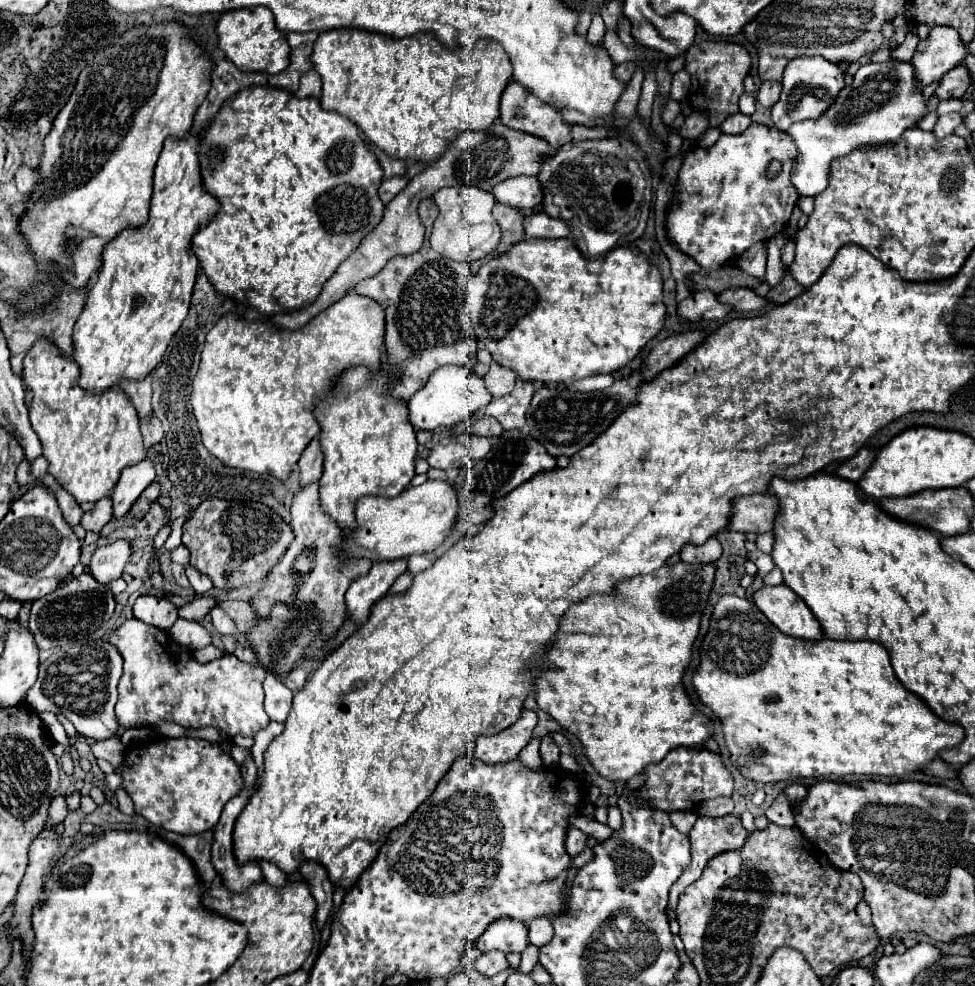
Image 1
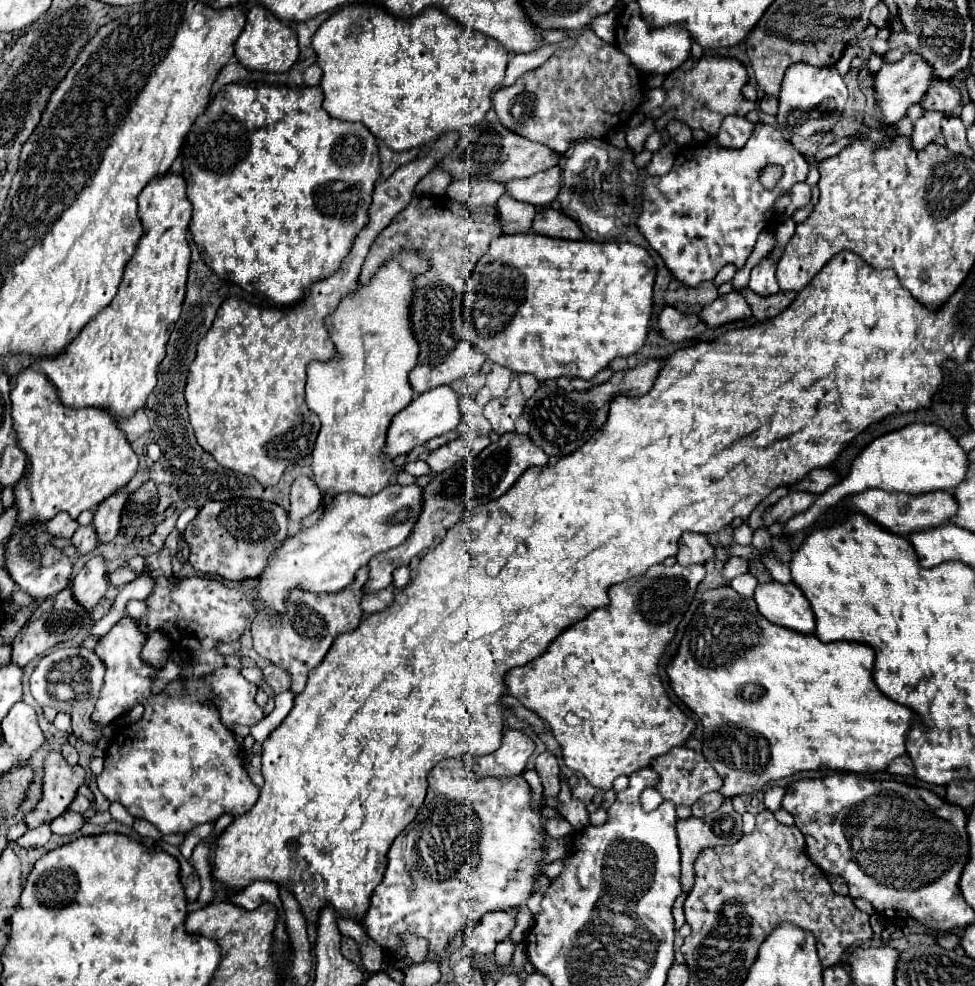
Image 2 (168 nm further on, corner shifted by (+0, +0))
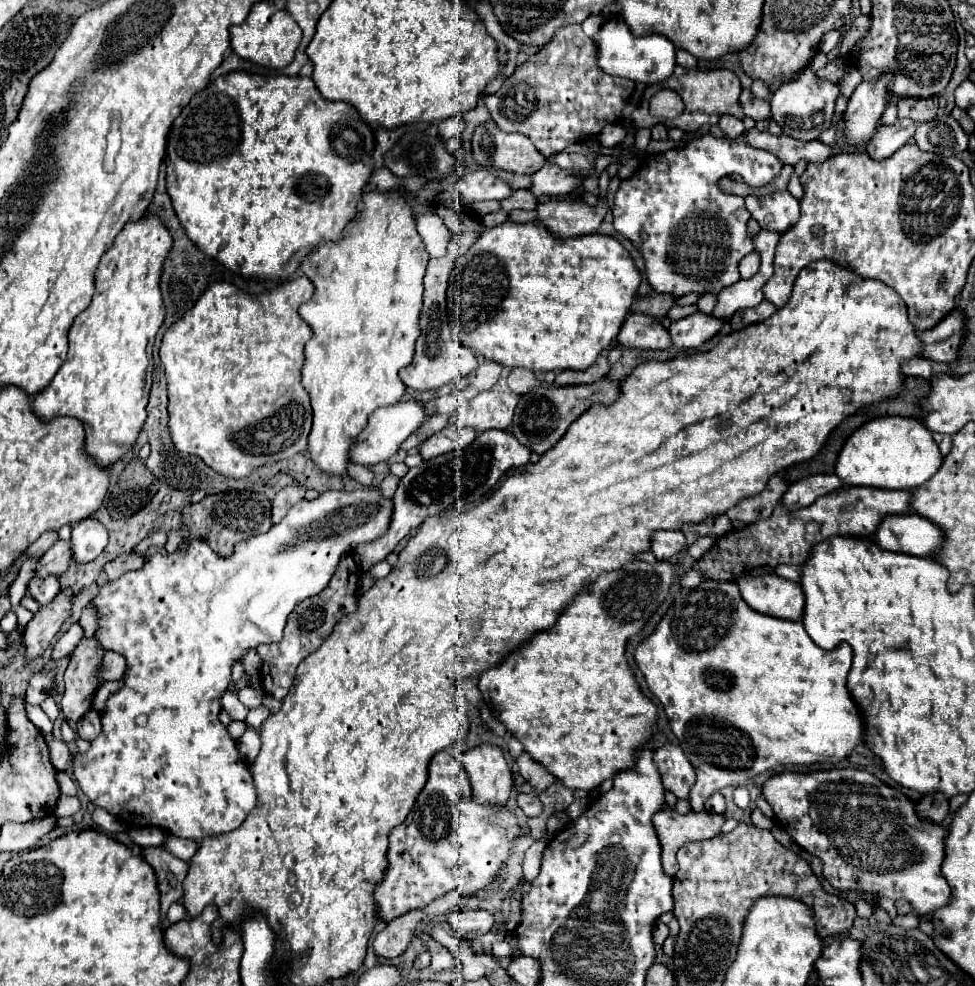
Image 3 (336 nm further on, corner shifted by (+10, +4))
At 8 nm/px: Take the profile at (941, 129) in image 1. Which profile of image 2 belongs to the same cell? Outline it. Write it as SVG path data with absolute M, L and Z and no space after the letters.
M927 111L925 117L915 121L915 129L913 129L913 135L911 135L913 149L923 149L925 145L933 143L935 137L941 135L941 121L943 119L945 119L943 113Z

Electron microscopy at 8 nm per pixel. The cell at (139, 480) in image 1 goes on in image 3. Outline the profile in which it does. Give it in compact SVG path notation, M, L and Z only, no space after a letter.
M83 519L71 529L73 563L91 563L107 545L107 531L95 519Z

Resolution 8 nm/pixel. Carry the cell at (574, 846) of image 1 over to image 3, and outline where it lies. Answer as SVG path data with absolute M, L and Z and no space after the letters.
M519 793L517 795L517 805L521 807L521 811L527 817L535 817L541 813L541 801L537 795L527 795L527 793Z

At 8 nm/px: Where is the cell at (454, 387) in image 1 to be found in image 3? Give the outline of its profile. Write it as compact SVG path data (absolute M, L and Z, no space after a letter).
M409 399L409 401L399 401L393 407L381 407L375 413L371 413L367 427L359 433L359 437L355 439L355 445L351 447L349 453L349 463L357 463L357 465L375 465L381 461L387 461L391 455L395 455L395 451L399 449L399 445L427 419L425 409L421 403Z

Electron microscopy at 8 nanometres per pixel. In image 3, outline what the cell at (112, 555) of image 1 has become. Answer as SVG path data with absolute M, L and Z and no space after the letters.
M61 591L49 605L41 607L39 613L35 613L33 621L27 623L27 629L23 635L27 663L37 659L53 643L63 621L69 617L71 601L73 601L71 591Z

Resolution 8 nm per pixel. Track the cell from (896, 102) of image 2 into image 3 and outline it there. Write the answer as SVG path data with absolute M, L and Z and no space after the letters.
M891 73L873 79L873 81L863 81L859 83L859 87L855 89L853 97L847 103L845 109L845 141L851 147L861 147L865 145L877 123L881 113L887 107L887 83L893 79Z

